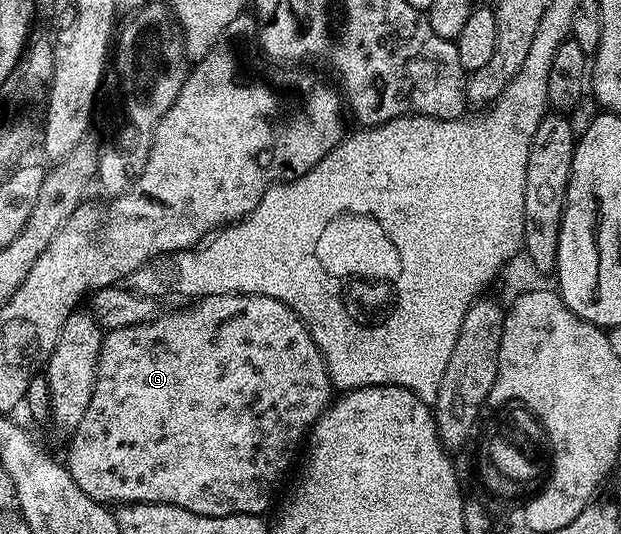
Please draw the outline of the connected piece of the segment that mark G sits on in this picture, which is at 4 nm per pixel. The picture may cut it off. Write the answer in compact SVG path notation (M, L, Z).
M206 294L189 304L186 310L164 314L138 326L115 328L102 337L91 404L87 404L83 420L79 420L77 429L71 435L73 443L69 446L67 461L69 475L75 484L79 484L79 488L83 488L83 492L87 492L87 496L102 504L158 502L212 518L232 514L264 515L264 510L272 504L297 454L297 445L306 441L307 435L321 419L322 412L329 409L334 397L335 387L329 380L329 370L325 367L323 356L305 321L291 308L287 308L287 304L266 294Z

